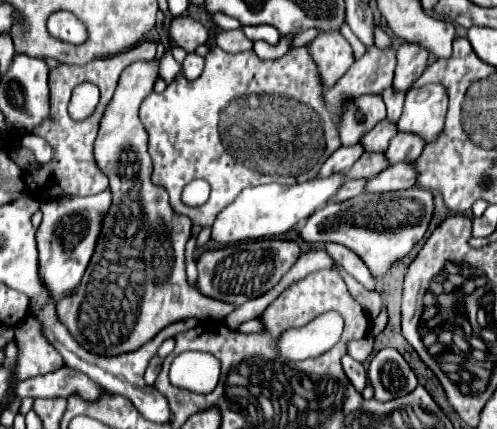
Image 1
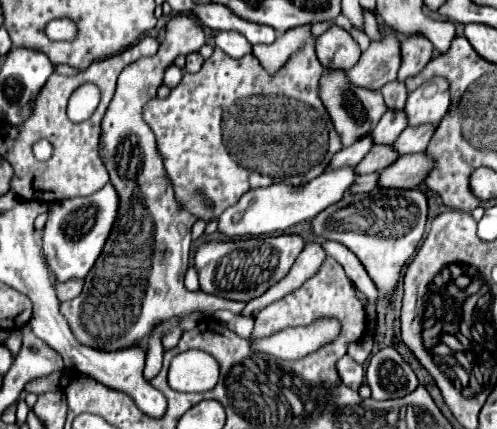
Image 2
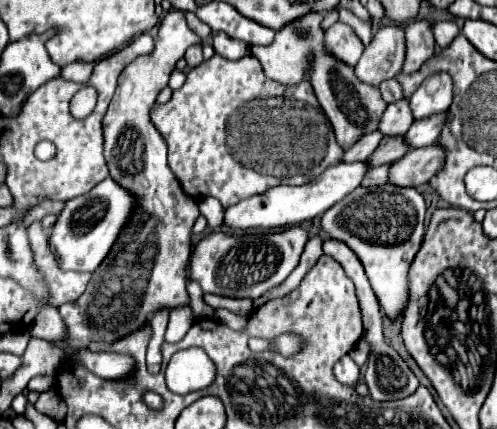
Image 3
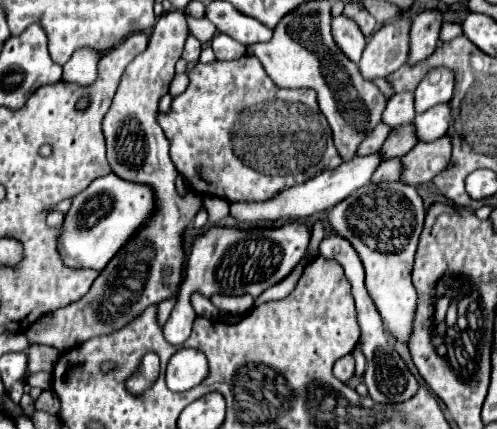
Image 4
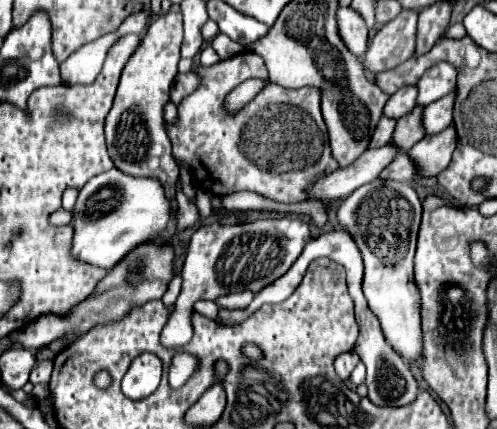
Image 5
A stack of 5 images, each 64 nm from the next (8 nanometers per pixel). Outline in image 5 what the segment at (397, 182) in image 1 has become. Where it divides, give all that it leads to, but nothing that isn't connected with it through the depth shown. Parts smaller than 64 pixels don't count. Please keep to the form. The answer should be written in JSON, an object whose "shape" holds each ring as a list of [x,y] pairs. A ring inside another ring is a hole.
{"shape":[[[450,124],[444,132],[438,132],[438,136],[424,136],[420,142],[416,142],[408,154],[412,160],[416,160],[420,176],[436,176],[440,170],[444,170],[450,164],[456,140],[458,136],[454,124]]]}

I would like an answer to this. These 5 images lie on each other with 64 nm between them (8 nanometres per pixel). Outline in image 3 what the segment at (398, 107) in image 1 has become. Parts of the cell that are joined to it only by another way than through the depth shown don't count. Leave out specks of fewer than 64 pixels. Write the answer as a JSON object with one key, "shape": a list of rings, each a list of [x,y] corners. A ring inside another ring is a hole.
{"shape":[[[386,80],[386,82],[380,84],[378,88],[380,88],[380,92],[382,92],[382,98],[384,98],[388,104],[402,98],[402,88],[400,88],[400,84],[398,84],[396,80]]]}

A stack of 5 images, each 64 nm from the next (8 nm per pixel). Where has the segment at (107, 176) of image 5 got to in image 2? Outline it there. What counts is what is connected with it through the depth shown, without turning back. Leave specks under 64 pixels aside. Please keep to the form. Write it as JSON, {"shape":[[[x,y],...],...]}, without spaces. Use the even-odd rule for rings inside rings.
{"shape":[[[108,182],[104,188],[88,198],[66,200],[66,212],[50,212],[44,234],[42,252],[52,274],[64,282],[70,278],[84,278],[96,264],[100,252],[104,250],[104,240],[108,240],[120,208],[120,196]]]}

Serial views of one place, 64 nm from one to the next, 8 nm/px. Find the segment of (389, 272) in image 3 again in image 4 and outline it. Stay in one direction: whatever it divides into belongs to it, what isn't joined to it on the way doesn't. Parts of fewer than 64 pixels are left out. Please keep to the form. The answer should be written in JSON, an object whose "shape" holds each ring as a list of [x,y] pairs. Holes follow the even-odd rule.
{"shape":[[[368,182],[364,188],[336,204],[328,216],[328,222],[336,234],[350,240],[358,252],[366,268],[366,290],[376,304],[388,334],[406,346],[412,336],[412,320],[418,304],[418,294],[410,276],[424,214],[426,210],[422,198],[414,186],[404,182]]]}

